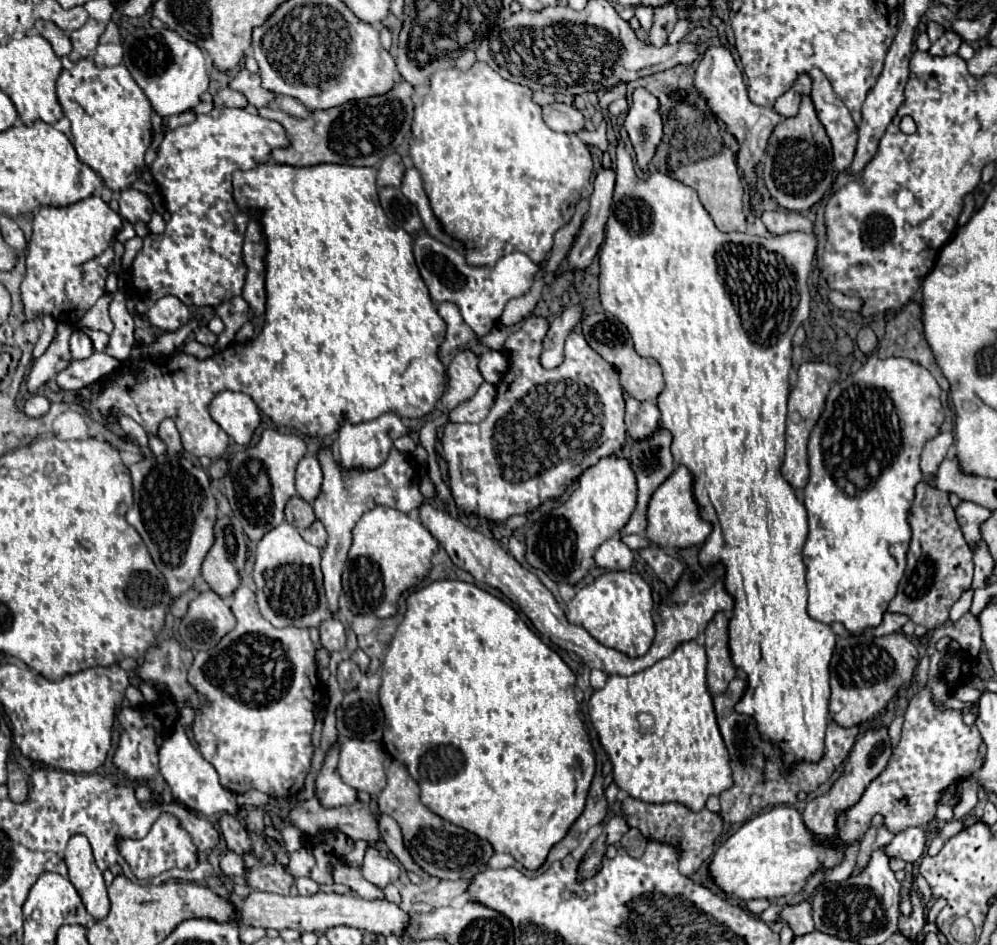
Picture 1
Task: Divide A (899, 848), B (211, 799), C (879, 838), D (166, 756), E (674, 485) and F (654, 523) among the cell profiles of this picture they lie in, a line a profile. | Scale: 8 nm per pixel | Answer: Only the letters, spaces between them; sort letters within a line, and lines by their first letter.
A
B D
C
E F

